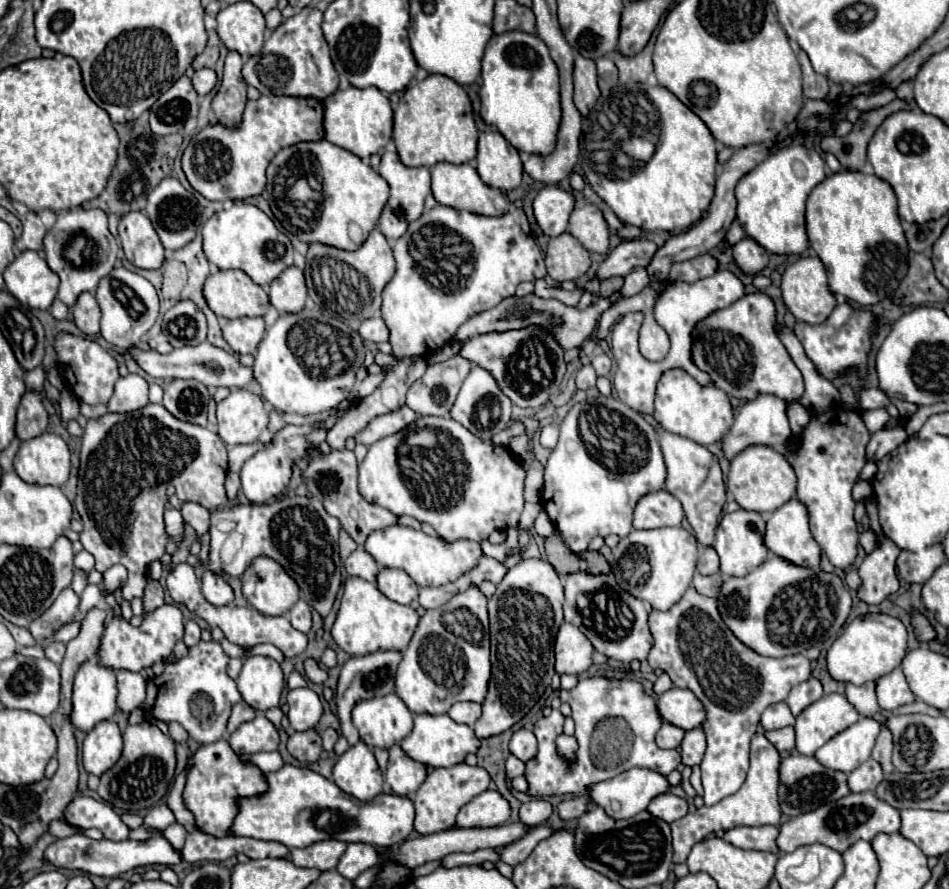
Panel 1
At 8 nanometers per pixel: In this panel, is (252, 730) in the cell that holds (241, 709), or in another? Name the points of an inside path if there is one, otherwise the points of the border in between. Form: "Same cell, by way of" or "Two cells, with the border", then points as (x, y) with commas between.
Two cells, with the border (226, 734), (234, 733), (237, 730), (237, 727), (239, 727), (239, 725), (242, 725), (247, 721), (252, 721), (257, 716), (257, 713)

